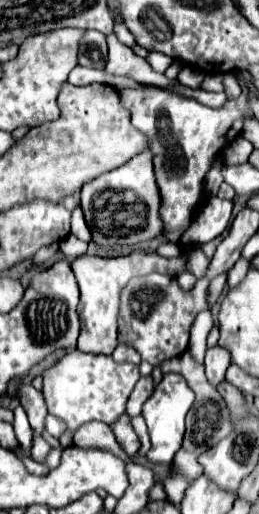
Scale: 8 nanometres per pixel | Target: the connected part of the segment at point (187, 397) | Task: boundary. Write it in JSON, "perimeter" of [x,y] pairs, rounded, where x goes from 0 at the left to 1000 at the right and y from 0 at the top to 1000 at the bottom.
{"perimeter":[[[641,726],[633,737],[618,741],[618,749],[595,757],[587,772],[556,784],[556,796],[548,796],[548,811],[564,815],[579,858],[587,858],[587,874],[564,885],[571,897],[610,901],[610,905],[664,901],[672,881],[703,866],[710,811],[718,811],[726,796],[741,792],[741,784],[749,784],[749,761],[726,753],[726,745],[710,745],[710,733],[680,730],[680,726]]]}

